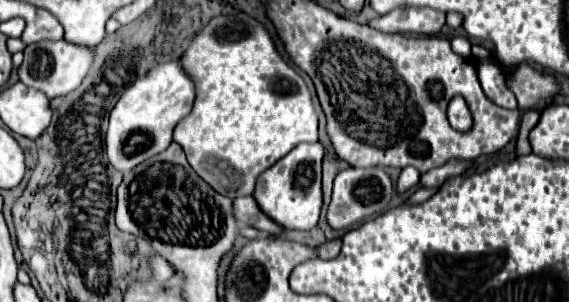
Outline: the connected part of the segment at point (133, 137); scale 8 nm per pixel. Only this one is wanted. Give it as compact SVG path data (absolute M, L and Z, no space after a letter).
M178 60L152 68L146 76L134 80L110 112L110 124L104 138L104 152L118 172L126 174L140 162L164 152L172 142L172 130L192 110L194 82L186 76Z

